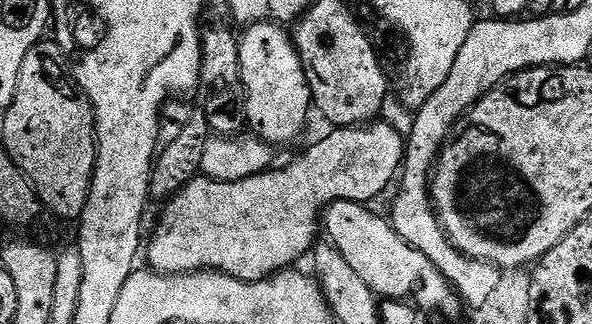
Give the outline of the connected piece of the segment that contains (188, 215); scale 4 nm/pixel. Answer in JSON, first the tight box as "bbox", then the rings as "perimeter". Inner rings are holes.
{"bbox":[144,122,404,283],"perimeter":[[[375,122],[373,125],[363,125],[360,127],[339,127],[331,130],[331,135],[323,137],[319,143],[314,143],[299,159],[291,161],[287,167],[271,169],[269,171],[261,171],[258,175],[248,177],[244,181],[232,181],[231,183],[221,183],[215,179],[207,179],[199,177],[193,179],[191,183],[187,183],[184,189],[180,189],[180,193],[176,193],[165,204],[166,207],[162,211],[162,220],[158,223],[158,228],[154,231],[154,236],[149,236],[148,246],[145,248],[144,255],[150,258],[149,266],[153,270],[164,275],[186,275],[190,271],[223,271],[228,277],[236,277],[245,283],[255,283],[256,281],[264,281],[269,279],[271,275],[278,274],[295,266],[297,259],[302,259],[311,254],[312,248],[320,235],[320,220],[322,212],[326,210],[329,203],[335,203],[341,199],[348,201],[356,201],[357,203],[369,204],[370,199],[374,199],[377,195],[382,195],[386,191],[386,186],[395,182],[396,176],[399,174],[402,165],[402,156],[404,154],[404,135],[398,132],[390,123]]]}

